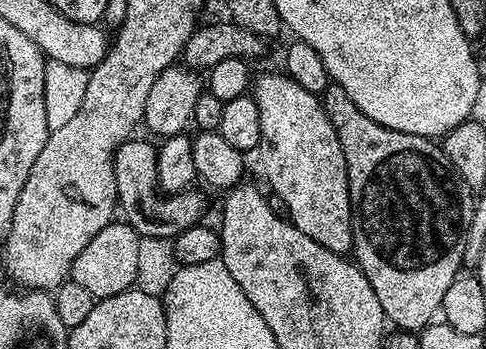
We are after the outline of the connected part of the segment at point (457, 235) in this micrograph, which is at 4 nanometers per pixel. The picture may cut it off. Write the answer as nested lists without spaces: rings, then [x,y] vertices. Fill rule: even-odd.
[[[330,83],[326,87],[326,91],[322,95],[322,100],[324,102],[326,115],[338,135],[338,139],[342,143],[342,151],[346,159],[350,207],[352,208],[352,253],[354,254],[354,261],[356,265],[359,266],[361,272],[364,273],[366,279],[369,280],[371,287],[373,287],[374,293],[378,297],[378,302],[382,305],[385,318],[387,318],[391,324],[393,321],[393,326],[395,326],[397,330],[419,331],[440,313],[442,295],[446,295],[446,290],[450,288],[450,283],[458,276],[462,269],[466,218],[470,213],[469,202],[467,205],[467,203],[460,198],[463,193],[466,193],[465,186],[454,176],[454,170],[448,163],[448,156],[435,140],[419,137],[418,135],[410,135],[402,131],[394,131],[390,127],[386,127],[382,123],[370,119],[370,115],[366,115],[362,112],[354,103],[354,99],[350,99],[350,95],[346,95],[346,91],[342,91],[342,87],[335,83]]]

